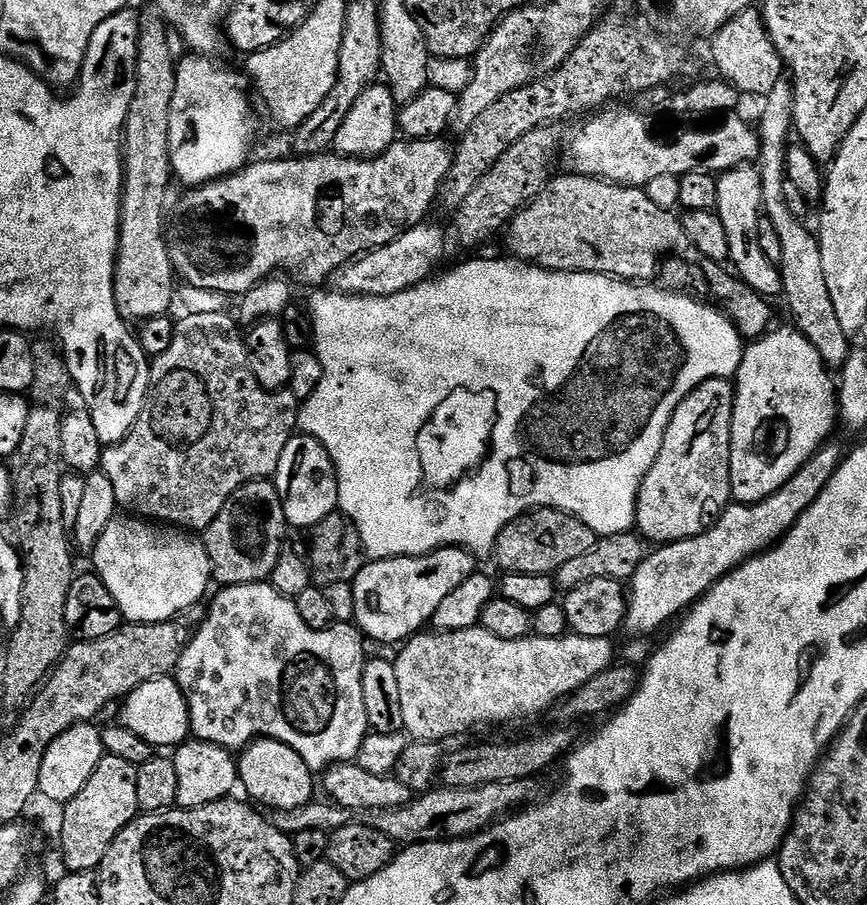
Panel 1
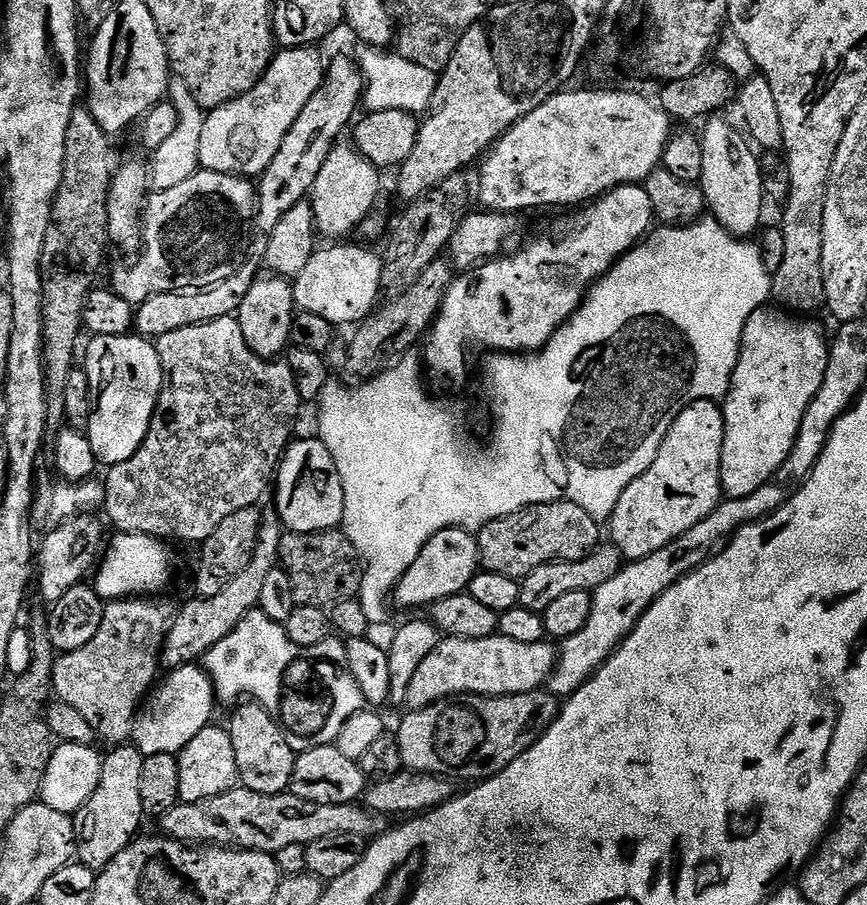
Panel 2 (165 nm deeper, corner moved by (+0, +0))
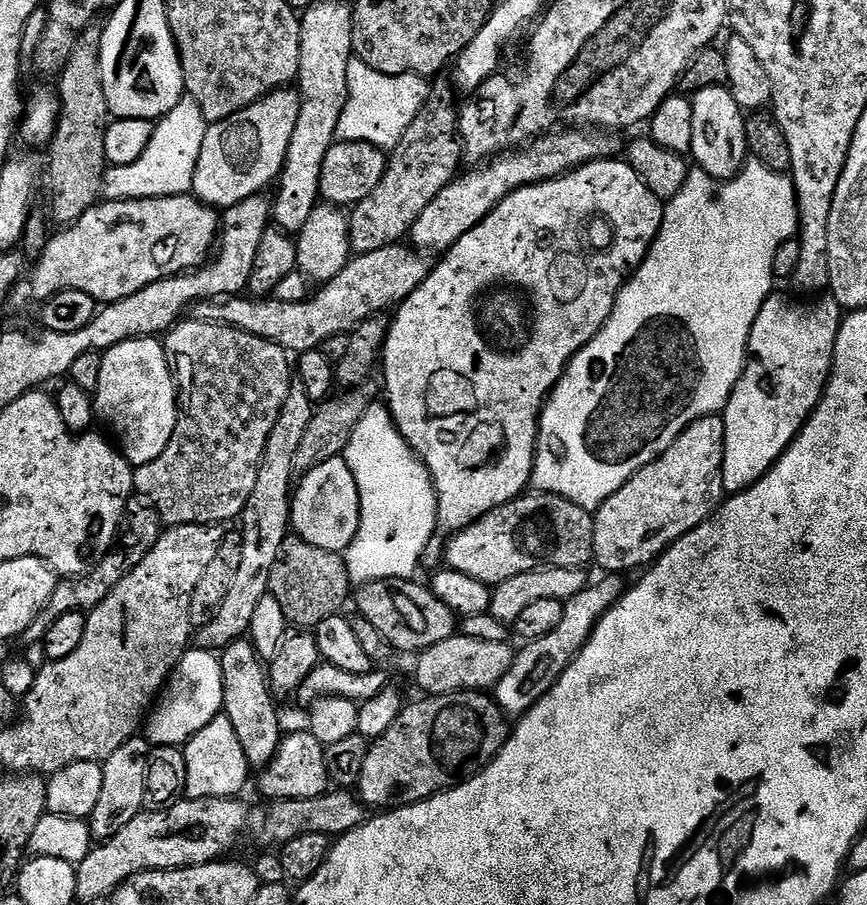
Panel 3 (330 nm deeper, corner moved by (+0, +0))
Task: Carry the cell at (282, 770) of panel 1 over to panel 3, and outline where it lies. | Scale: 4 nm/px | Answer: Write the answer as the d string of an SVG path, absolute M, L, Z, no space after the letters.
M251 639L235 640L230 647L219 653L220 665L222 666L222 686L224 687L223 715L230 718L234 731L238 733L238 742L242 742L242 754L246 754L248 767L252 770L263 770L274 758L282 739L280 732L280 712L276 709L277 697L273 696L270 681L266 671L265 661L260 659Z

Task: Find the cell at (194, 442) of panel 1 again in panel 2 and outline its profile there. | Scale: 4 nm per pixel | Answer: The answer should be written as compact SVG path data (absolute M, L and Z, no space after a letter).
M231 316L218 318L214 322L202 322L198 326L186 326L182 330L174 330L174 334L166 334L155 341L156 353L160 355L160 365L164 371L164 385L160 388L160 397L156 403L156 412L150 422L150 430L134 458L126 458L126 462L118 462L107 469L108 477L103 477L104 506L103 511L108 512L107 523L116 527L117 533L137 532L143 536L155 536L165 541L189 540L199 545L230 514L238 514L238 510L257 507L264 495L269 495L270 485L273 483L276 469L280 467L280 459L284 451L294 439L292 427L296 424L296 415L300 412L302 401L298 394L298 386L294 386L294 374L290 374L290 366L279 359L263 360L250 346L246 346L246 338L242 338L242 326Z

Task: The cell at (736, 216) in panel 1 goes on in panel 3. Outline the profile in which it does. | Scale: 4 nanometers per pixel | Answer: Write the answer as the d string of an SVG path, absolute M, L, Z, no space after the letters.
M727 87L707 88L691 97L694 110L694 142L691 159L697 160L699 171L716 180L733 180L744 169L750 153L746 142L746 113L734 102Z

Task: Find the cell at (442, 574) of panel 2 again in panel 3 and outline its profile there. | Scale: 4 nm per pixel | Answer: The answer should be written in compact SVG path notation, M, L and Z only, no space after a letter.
M627 159L591 160L589 164L565 172L554 180L543 180L540 184L531 184L511 192L486 219L474 226L474 230L467 232L453 248L443 253L441 260L444 261L437 268L435 265L422 286L418 286L418 290L411 292L404 303L395 309L396 317L391 317L382 353L382 392L385 397L388 395L386 407L392 413L396 429L432 475L432 485L436 488L436 527L441 533L461 532L490 510L509 504L529 487L536 461L536 435L540 433L539 422L544 405L578 350L582 350L582 346L589 344L598 330L606 326L618 294L646 258L662 226L663 217L664 204L646 186L646 182L638 178Z

